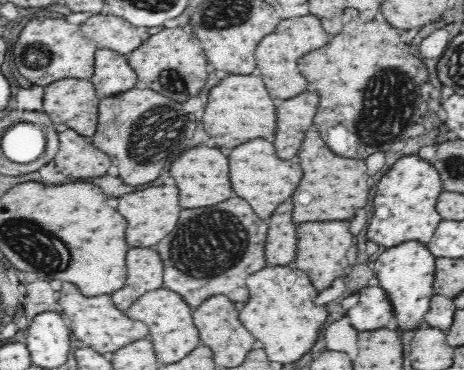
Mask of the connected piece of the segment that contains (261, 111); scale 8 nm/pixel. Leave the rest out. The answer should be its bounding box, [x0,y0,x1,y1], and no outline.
[203,73,275,147]

